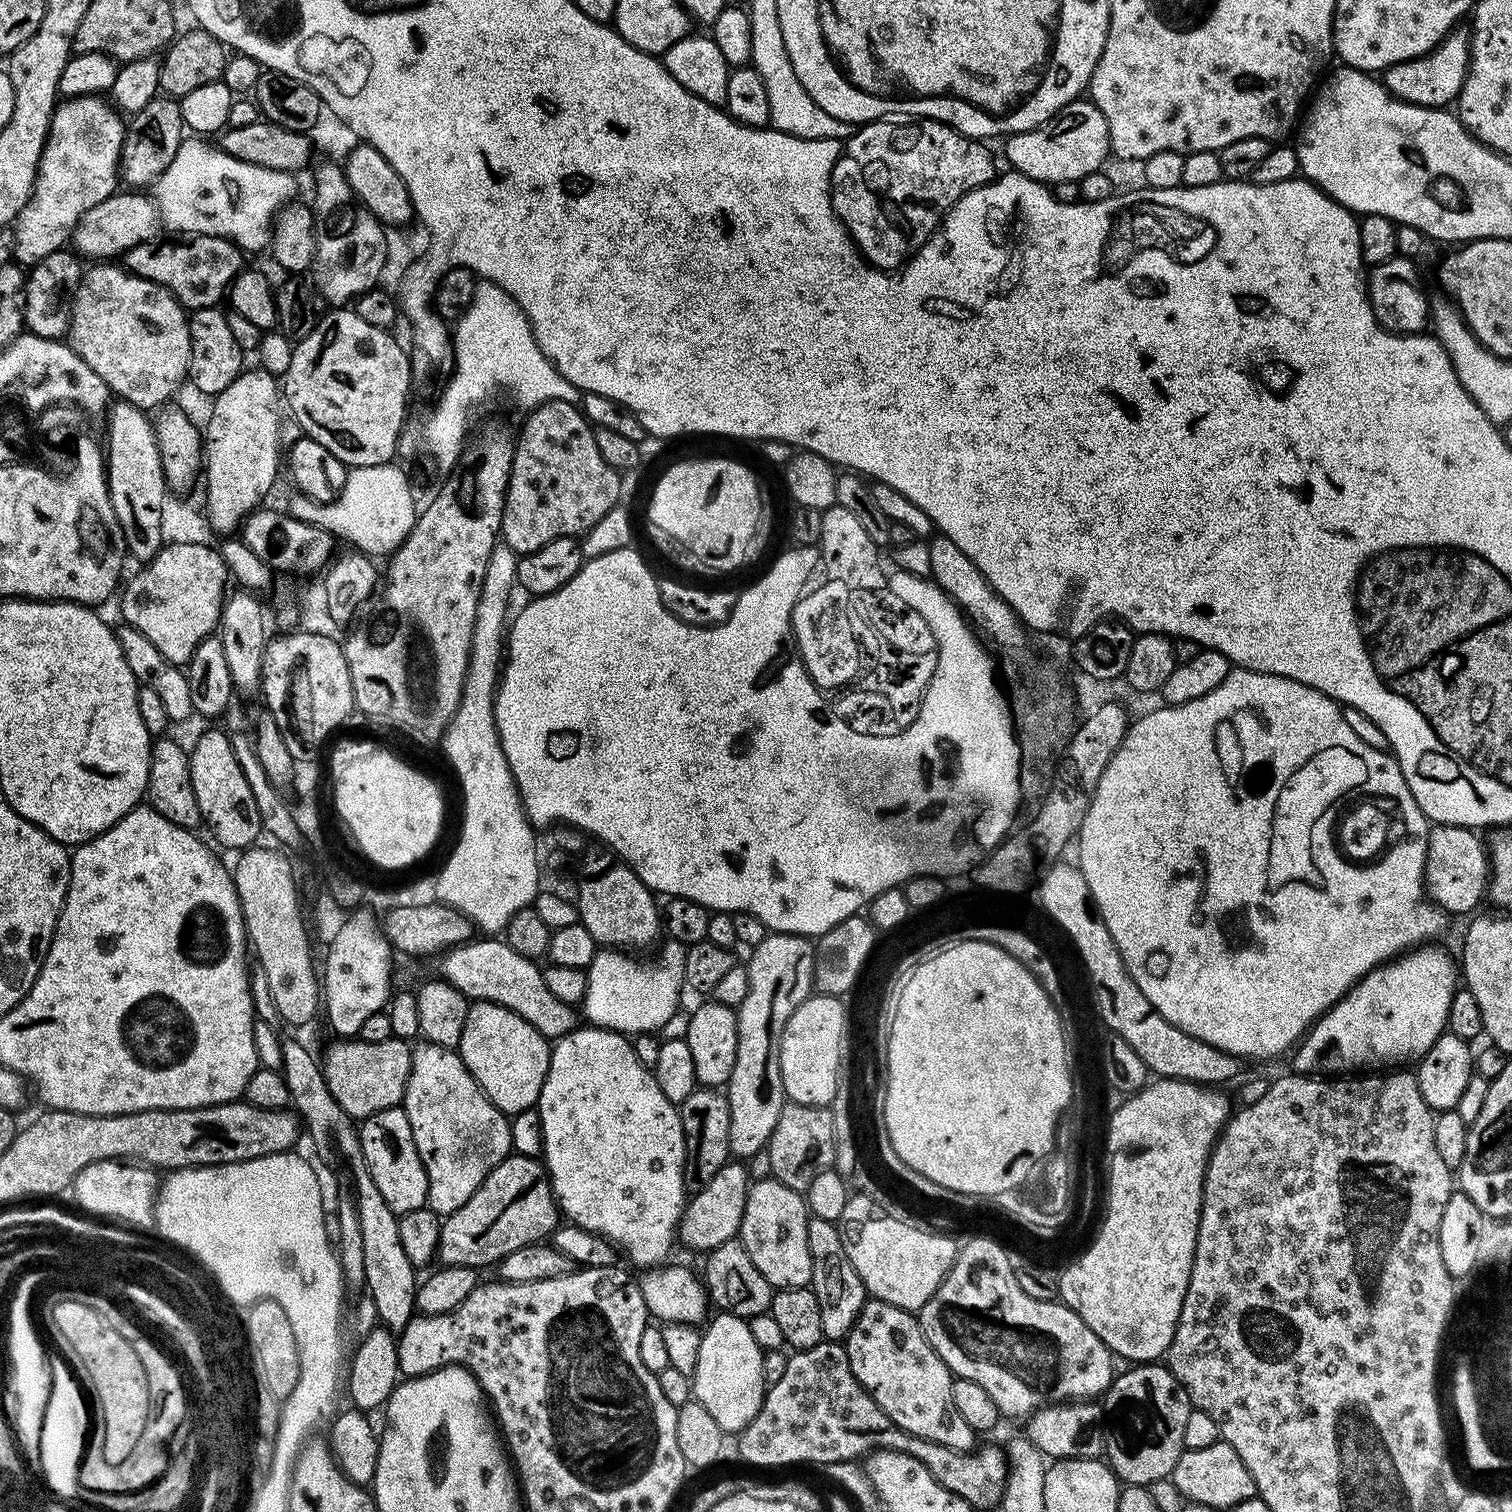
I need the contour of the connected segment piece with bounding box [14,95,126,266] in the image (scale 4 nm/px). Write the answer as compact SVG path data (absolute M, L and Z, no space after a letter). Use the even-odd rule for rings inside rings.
M99 95L73 96L57 103L56 110L52 114L48 137L36 167L36 184L32 187L32 196L14 224L17 236L15 259L21 265L35 265L45 260L52 252L63 249L75 233L81 218L117 191L120 155L124 149L126 131L125 121L120 119L122 119L121 113L107 99Z

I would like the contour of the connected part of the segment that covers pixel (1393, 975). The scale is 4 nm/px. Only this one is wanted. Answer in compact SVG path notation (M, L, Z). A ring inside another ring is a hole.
M1419 946L1405 951L1403 954L1396 956L1395 959L1390 959L1387 963L1380 964L1380 966L1373 969L1372 972L1368 972L1365 976L1361 977L1340 1000L1337 1000L1329 1010L1324 1012L1324 1014L1307 1029L1306 1035L1299 1041L1298 1047L1295 1049L1295 1052L1297 1052L1296 1057L1292 1060L1292 1064L1296 1068L1293 1069L1300 1074L1352 1074L1357 1070L1379 1069L1376 1068L1379 1064L1392 1064L1388 1066L1408 1066L1411 1060L1412 1063L1420 1061L1426 1054L1426 1050L1430 1050L1430 1046L1434 1046L1436 1039L1444 1035L1448 1022L1450 1002L1458 990L1457 961L1455 964L1455 962L1452 961L1450 953L1443 952L1440 948L1432 947L1436 946Z

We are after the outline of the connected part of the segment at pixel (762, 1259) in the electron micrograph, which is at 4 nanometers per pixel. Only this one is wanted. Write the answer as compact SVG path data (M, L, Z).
M773 1178L760 1180L748 1189L739 1239L744 1241L754 1266L772 1284L773 1289L806 1288L812 1283L812 1259L808 1249L810 1213L799 1191Z

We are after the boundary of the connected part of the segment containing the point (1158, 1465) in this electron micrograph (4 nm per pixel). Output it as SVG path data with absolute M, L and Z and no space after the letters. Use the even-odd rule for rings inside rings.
M1140 1362L1129 1372L1115 1377L1102 1400L1102 1412L1106 1417L1104 1428L1104 1451L1107 1463L1116 1474L1117 1480L1124 1484L1150 1485L1155 1480L1167 1480L1171 1477L1178 1458L1186 1450L1186 1418L1190 1411L1190 1401L1186 1390L1174 1378L1174 1374L1163 1363Z

